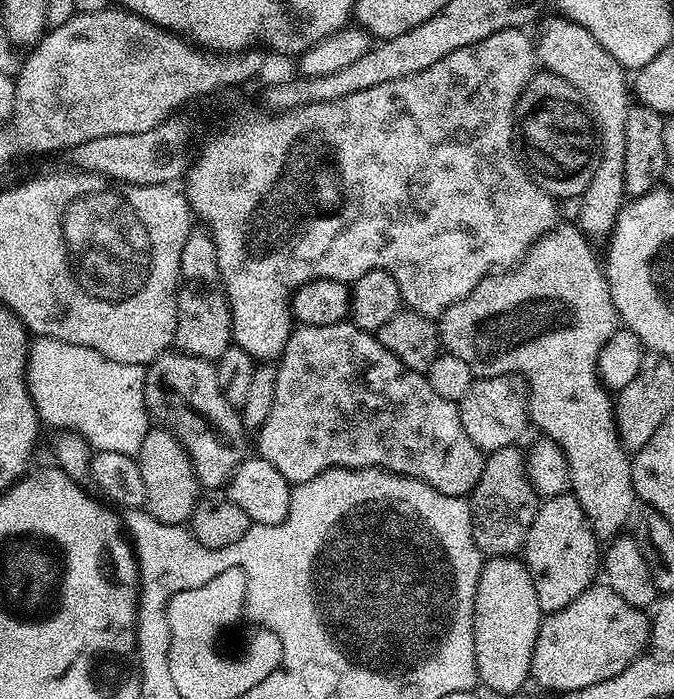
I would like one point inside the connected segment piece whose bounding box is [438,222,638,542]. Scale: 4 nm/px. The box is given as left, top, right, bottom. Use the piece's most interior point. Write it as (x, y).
(545, 321)

